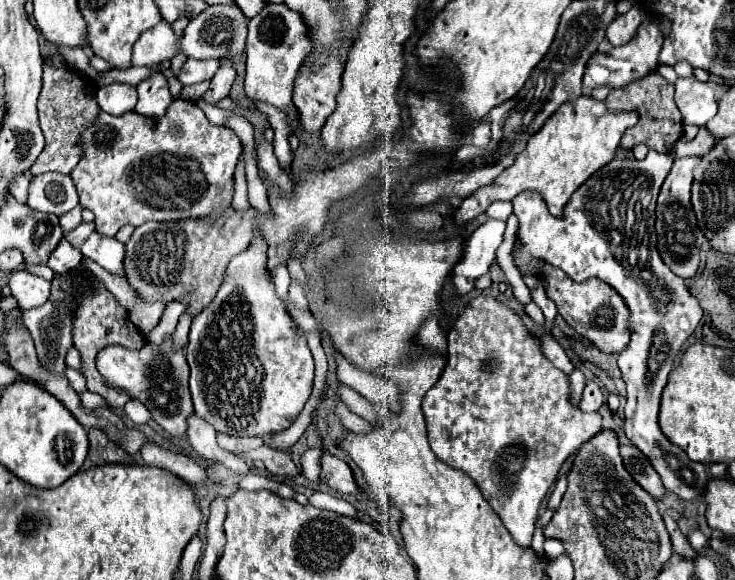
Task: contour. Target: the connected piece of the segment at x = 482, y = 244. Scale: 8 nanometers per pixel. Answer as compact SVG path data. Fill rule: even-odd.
M487 219L467 239L465 255L453 269L453 285L457 295L465 295L475 287L475 279L485 275L495 261L495 251L503 243L507 223L499 219Z

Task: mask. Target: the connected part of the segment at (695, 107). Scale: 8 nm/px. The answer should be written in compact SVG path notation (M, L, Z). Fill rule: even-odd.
M679 77L675 81L675 103L683 115L683 123L699 127L707 125L717 113L713 89L695 77Z

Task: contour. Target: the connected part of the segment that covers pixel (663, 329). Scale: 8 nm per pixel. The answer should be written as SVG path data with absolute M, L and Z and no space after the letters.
M649 151L643 161L637 159L613 159L605 167L601 167L595 175L591 175L569 199L569 203L563 209L563 217L553 217L549 213L549 207L537 191L523 191L513 199L513 213L519 217L519 239L521 239L521 251L513 255L515 265L521 273L533 273L539 275L539 259L545 263L551 263L559 269L563 269L573 281L585 281L589 277L605 279L605 283L613 285L619 295L625 299L629 311L631 311L631 343L625 351L619 355L619 369L627 383L627 405L625 405L625 435L627 439L639 447L645 457L651 461L653 469L661 475L663 485L667 491L673 491L685 501L695 499L699 493L705 491L705 485L709 481L705 465L691 461L687 453L673 445L665 433L659 427L659 405L661 405L661 393L667 385L667 377L673 369L675 357L683 343L689 339L689 335L695 331L703 317L703 309L697 303L697 299L689 293L685 279L675 275L665 261L661 259L657 251L657 233L655 233L655 201L657 193L673 165L671 153L659 153Z

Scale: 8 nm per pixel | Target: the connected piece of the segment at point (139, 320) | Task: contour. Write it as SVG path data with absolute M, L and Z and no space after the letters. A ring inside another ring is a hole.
M135 291L135 305L133 309L129 309L129 319L131 323L141 331L143 339L147 339L151 335L151 331L157 327L157 323L163 317L167 303L165 301L147 301L141 297L139 291Z

